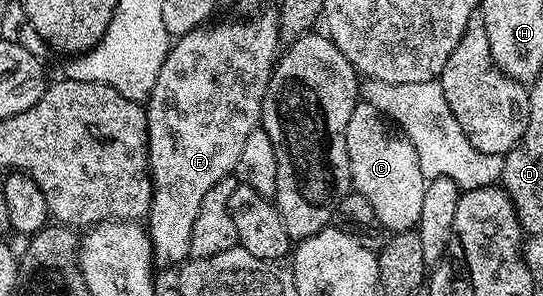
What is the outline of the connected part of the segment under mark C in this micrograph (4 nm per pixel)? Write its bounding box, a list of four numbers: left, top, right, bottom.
[347,101,427,232]

